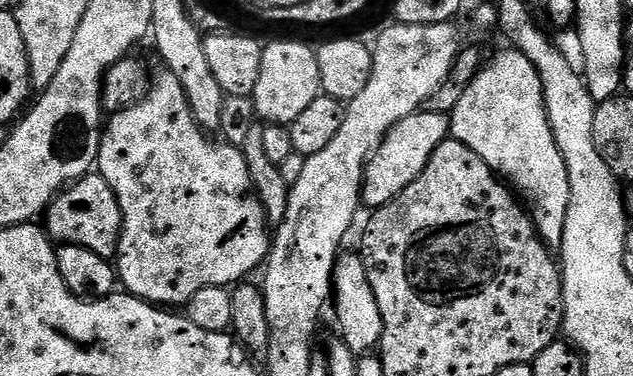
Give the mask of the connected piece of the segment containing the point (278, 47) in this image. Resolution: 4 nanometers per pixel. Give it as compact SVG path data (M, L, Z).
M271 42L263 46L263 55L261 56L261 76L257 76L257 88L253 95L255 104L255 113L264 123L272 126L290 127L293 120L297 120L297 116L301 116L301 112L305 112L305 108L309 108L309 104L313 104L313 100L317 100L321 96L323 85L321 84L321 68L317 64L317 53L314 49L310 50L303 42Z

